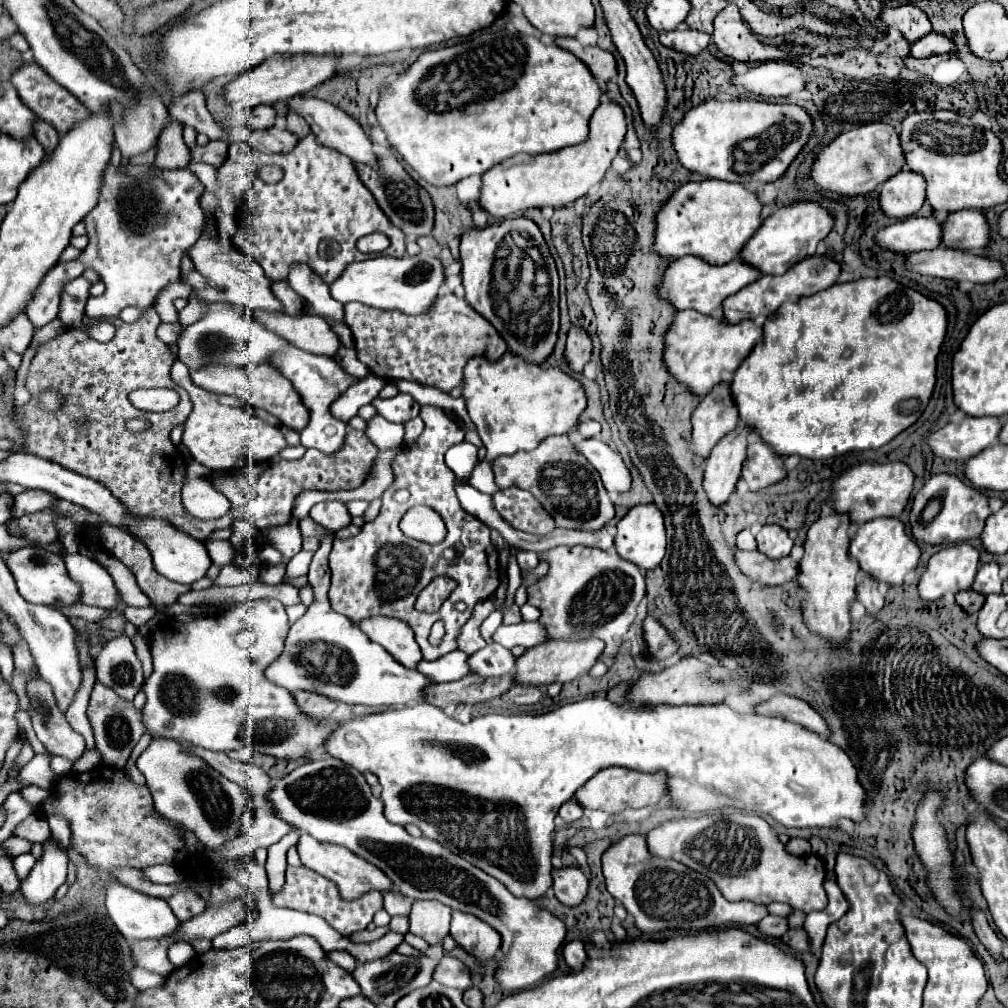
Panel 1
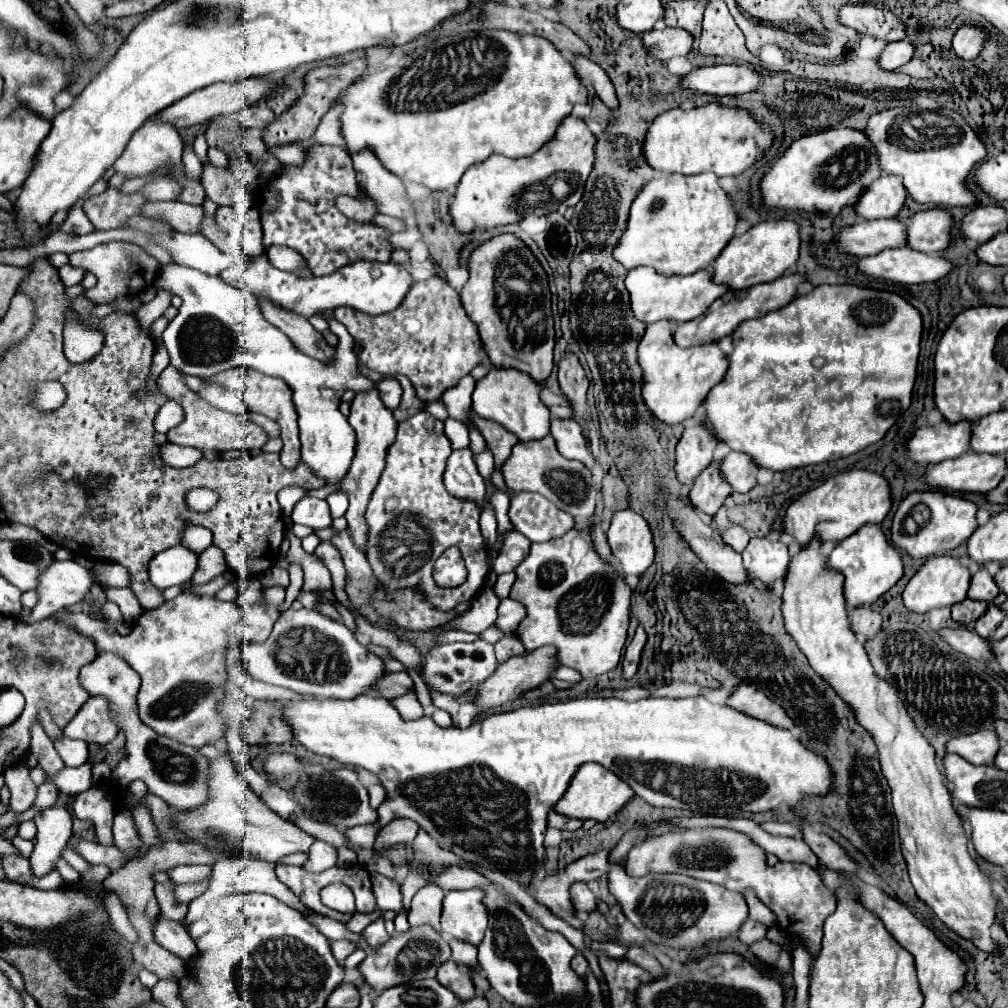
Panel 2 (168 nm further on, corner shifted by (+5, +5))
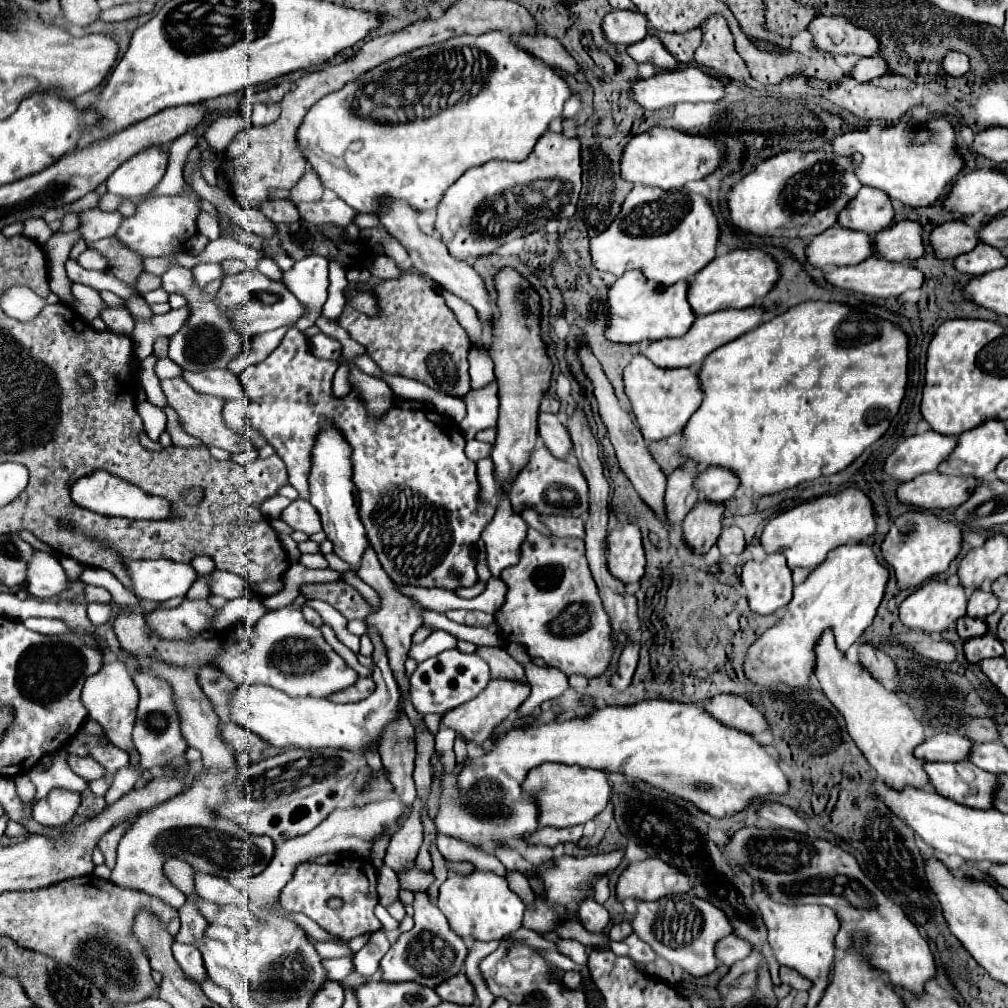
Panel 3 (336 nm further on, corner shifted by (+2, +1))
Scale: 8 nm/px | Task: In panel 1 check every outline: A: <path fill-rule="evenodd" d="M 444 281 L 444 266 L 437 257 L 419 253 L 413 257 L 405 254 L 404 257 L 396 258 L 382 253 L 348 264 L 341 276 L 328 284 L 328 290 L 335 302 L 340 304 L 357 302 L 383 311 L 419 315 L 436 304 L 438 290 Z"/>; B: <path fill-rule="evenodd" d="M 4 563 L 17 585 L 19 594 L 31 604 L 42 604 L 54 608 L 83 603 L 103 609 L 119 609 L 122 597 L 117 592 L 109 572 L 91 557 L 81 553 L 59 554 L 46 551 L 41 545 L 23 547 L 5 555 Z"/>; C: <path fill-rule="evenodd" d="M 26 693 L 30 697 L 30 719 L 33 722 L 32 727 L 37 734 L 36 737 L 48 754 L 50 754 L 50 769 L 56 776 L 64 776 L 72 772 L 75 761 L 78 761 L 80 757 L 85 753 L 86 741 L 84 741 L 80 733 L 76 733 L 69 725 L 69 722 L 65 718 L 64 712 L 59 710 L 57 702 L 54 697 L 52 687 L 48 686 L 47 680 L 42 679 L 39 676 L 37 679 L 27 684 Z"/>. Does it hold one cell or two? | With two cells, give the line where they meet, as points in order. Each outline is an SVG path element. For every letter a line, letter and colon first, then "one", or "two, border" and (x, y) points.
A: one
B: two, border (60, 553), (67, 574), (79, 589), (76, 593), (78, 601)
C: two, border (51, 755), (63, 756), (73, 764)

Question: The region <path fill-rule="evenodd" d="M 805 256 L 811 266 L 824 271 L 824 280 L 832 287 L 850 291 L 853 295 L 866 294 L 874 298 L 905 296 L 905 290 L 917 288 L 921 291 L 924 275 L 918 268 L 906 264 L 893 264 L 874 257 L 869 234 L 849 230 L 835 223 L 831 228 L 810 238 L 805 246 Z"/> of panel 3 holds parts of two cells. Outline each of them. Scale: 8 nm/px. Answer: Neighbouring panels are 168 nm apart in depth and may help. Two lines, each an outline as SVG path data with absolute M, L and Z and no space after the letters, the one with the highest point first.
M835 223L831 228L810 238L805 256L811 266L828 272L842 266L852 266L874 256L869 234L849 230Z
M869 256L869 258L865 258L863 262L859 262L858 264L842 266L825 272L824 280L832 287L843 291L850 291L853 295L866 294L870 297L886 299L905 296L903 292L911 290L911 288L917 288L917 291L921 291L924 275L918 268L913 268L910 265L893 264L892 262L881 260L881 258Z

